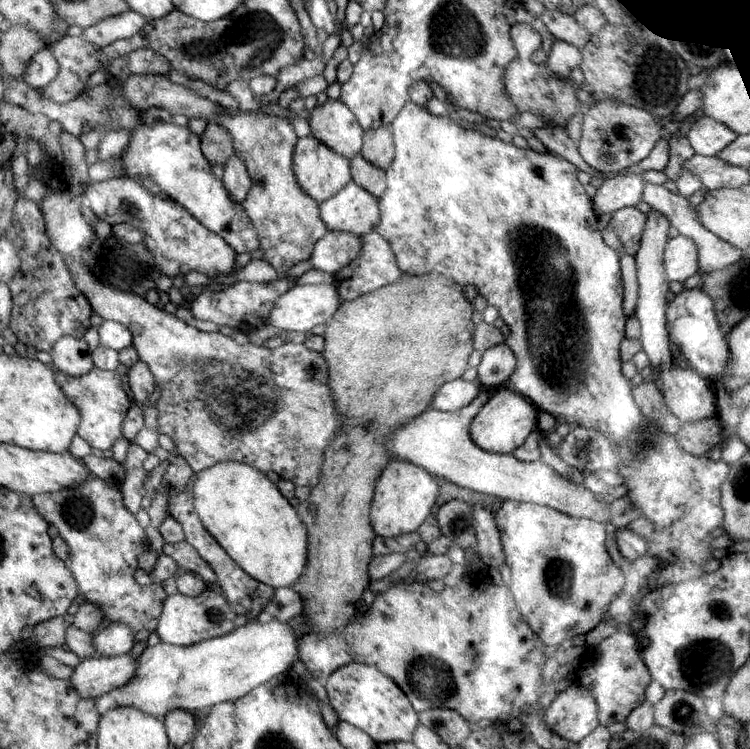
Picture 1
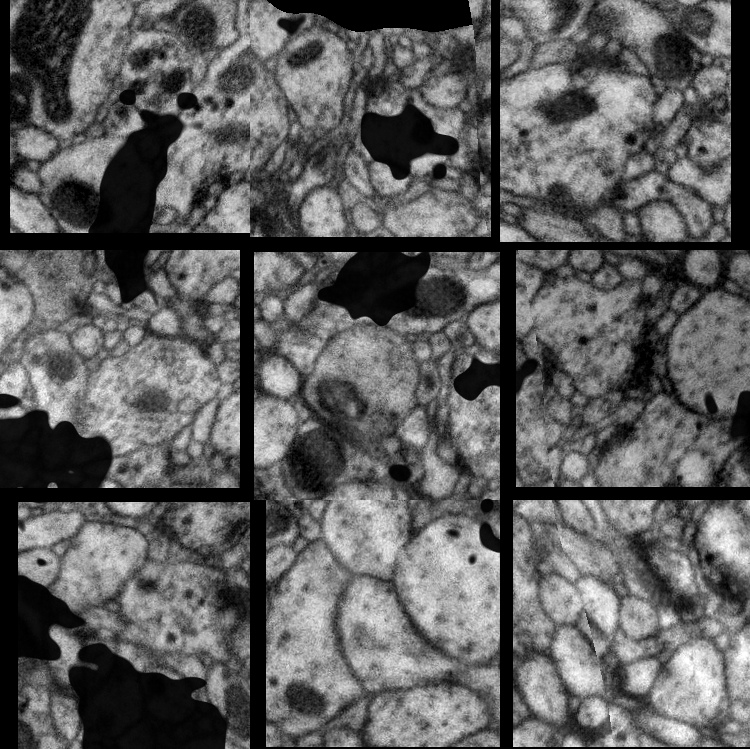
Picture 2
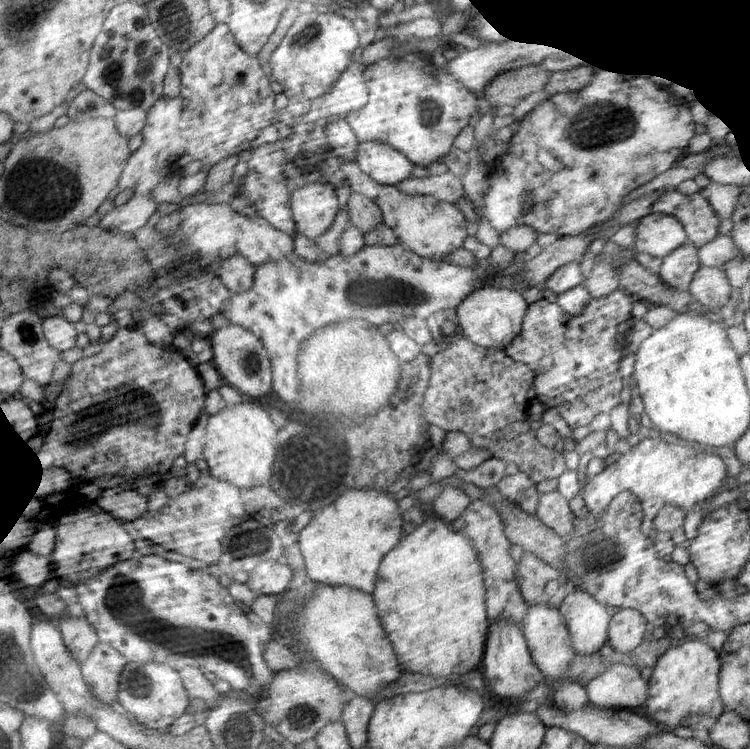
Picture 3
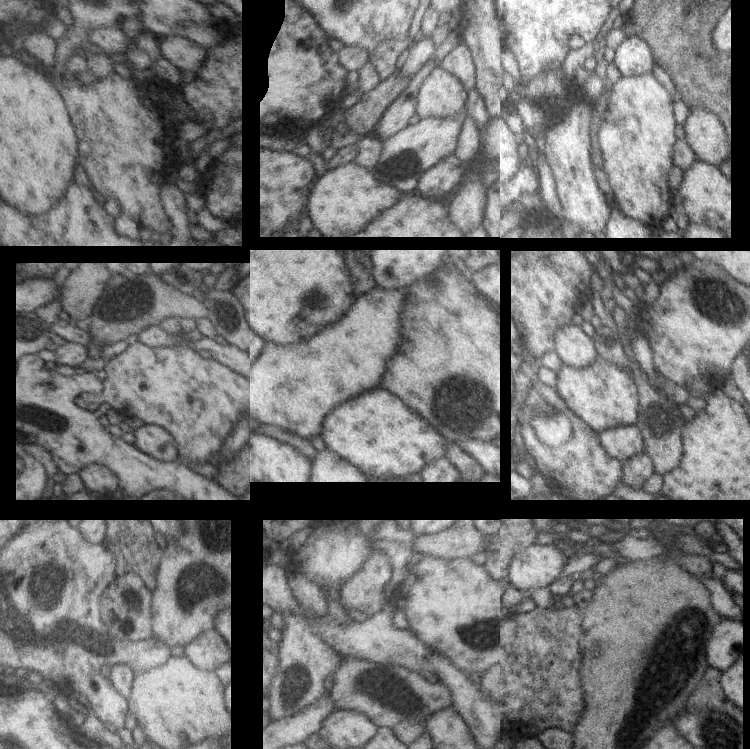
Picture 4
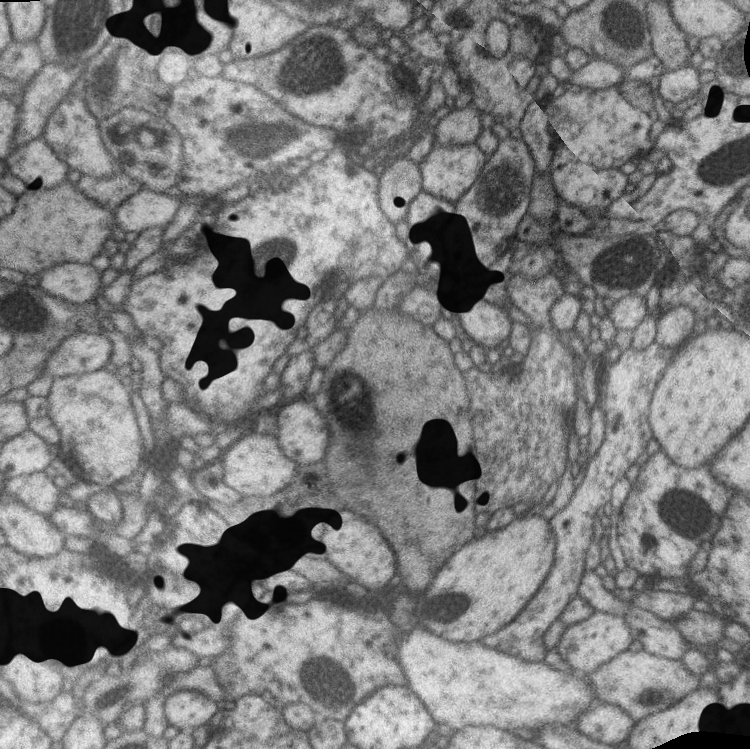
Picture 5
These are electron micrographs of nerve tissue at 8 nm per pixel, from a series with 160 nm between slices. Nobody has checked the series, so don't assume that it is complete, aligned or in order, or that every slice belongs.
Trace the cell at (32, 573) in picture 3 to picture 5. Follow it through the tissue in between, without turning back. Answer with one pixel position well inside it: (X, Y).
(28, 531)

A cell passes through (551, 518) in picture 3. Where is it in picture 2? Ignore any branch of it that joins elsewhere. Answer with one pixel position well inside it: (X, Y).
(576, 514)

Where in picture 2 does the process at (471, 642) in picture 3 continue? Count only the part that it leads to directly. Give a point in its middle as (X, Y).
(458, 582)

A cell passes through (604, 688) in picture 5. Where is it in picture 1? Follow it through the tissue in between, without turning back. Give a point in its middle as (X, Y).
(94, 677)

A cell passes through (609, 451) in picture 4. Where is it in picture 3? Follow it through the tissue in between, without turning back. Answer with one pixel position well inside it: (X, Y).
(386, 165)

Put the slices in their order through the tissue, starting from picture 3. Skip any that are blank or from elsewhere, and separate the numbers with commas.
3, 2, 4, 5, 1

